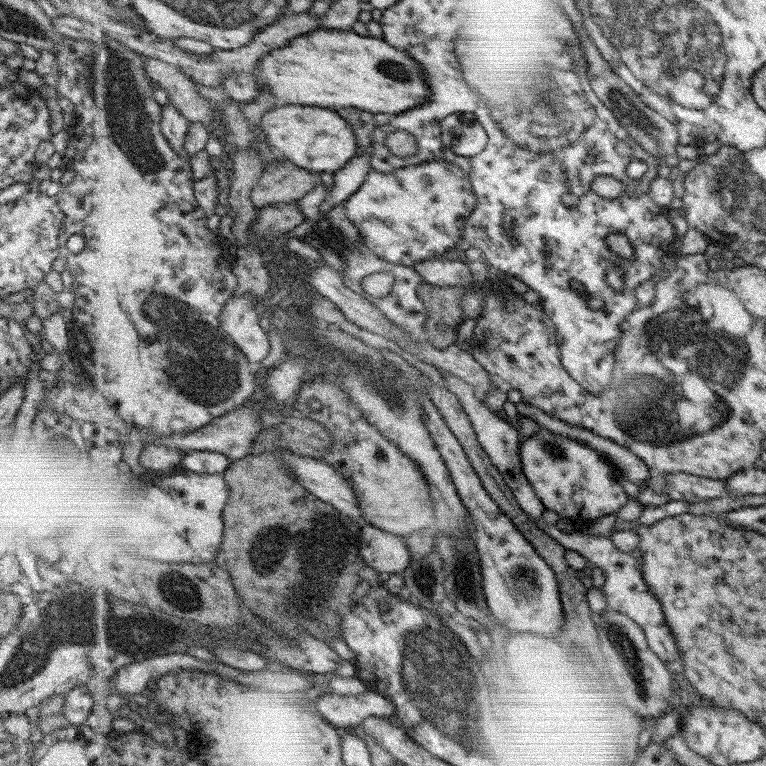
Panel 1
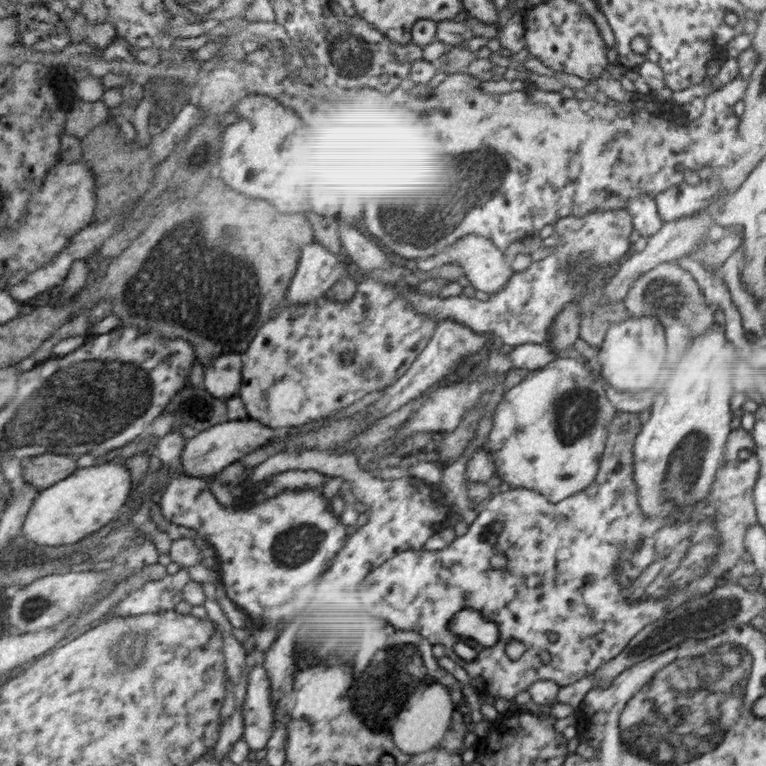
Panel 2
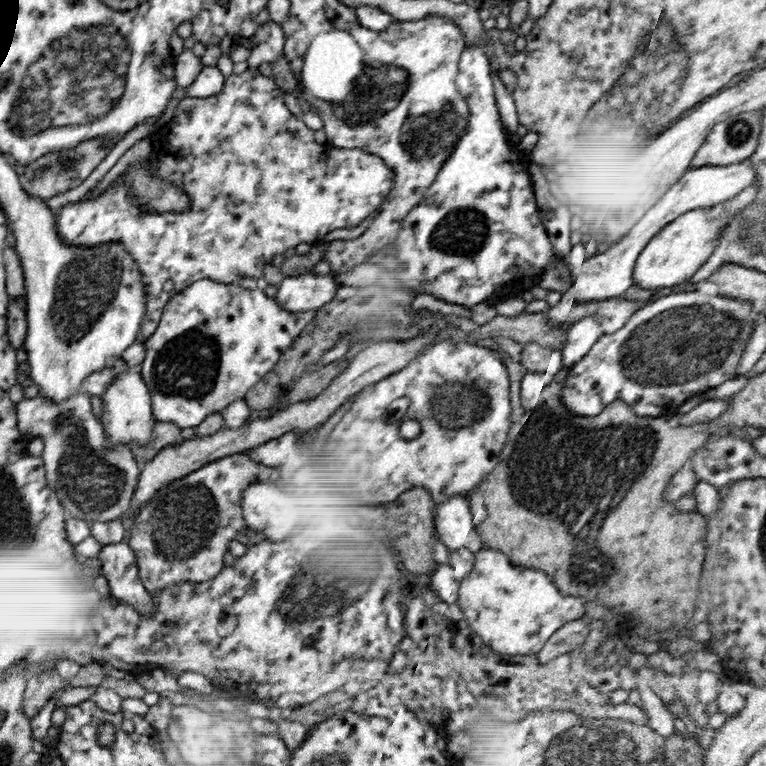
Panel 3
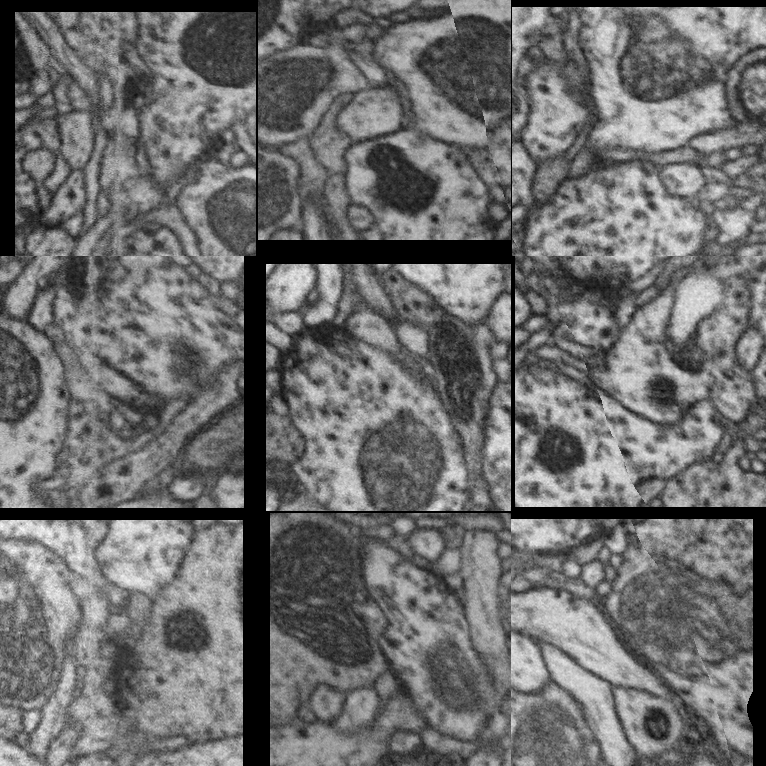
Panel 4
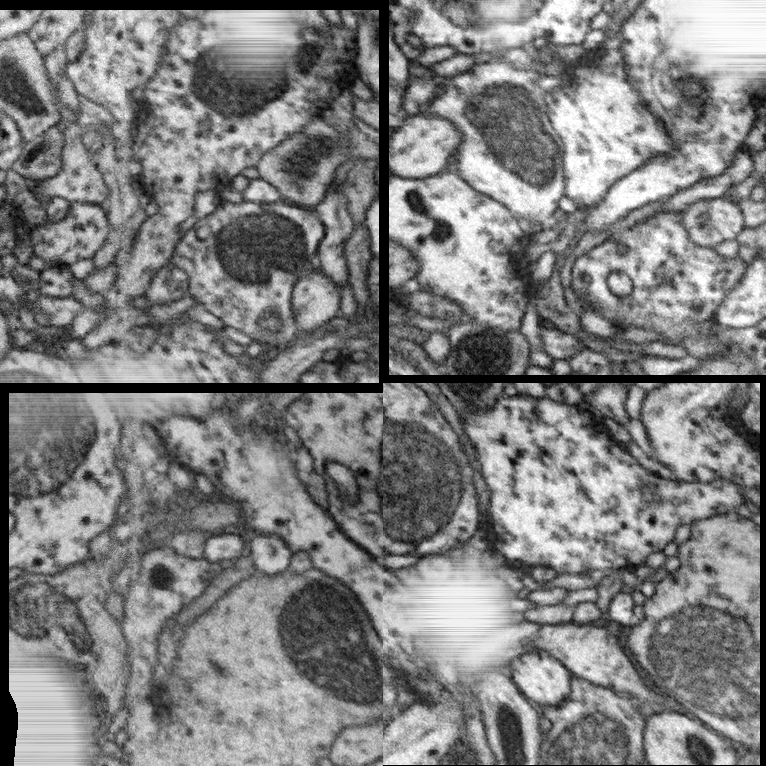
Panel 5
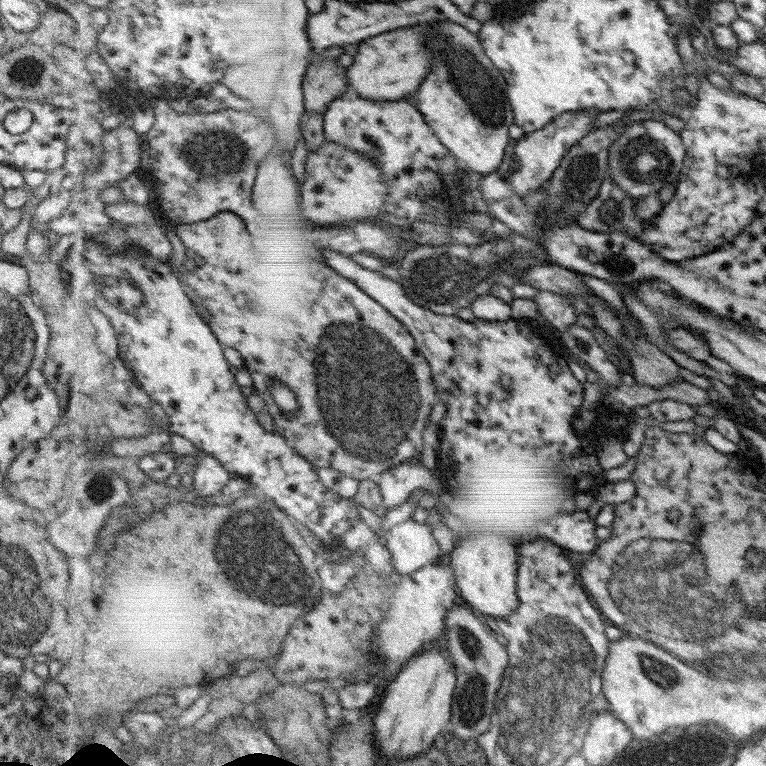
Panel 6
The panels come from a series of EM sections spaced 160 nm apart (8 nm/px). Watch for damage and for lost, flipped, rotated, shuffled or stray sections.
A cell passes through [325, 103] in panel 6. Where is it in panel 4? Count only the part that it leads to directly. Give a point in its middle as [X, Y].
[331, 146]

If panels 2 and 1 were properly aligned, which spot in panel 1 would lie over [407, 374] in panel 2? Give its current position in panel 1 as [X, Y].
[371, 360]

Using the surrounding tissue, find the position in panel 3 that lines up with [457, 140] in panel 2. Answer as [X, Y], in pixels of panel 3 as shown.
[310, 639]

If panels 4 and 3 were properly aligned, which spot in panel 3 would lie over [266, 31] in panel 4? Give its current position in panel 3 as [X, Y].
[25, 483]

